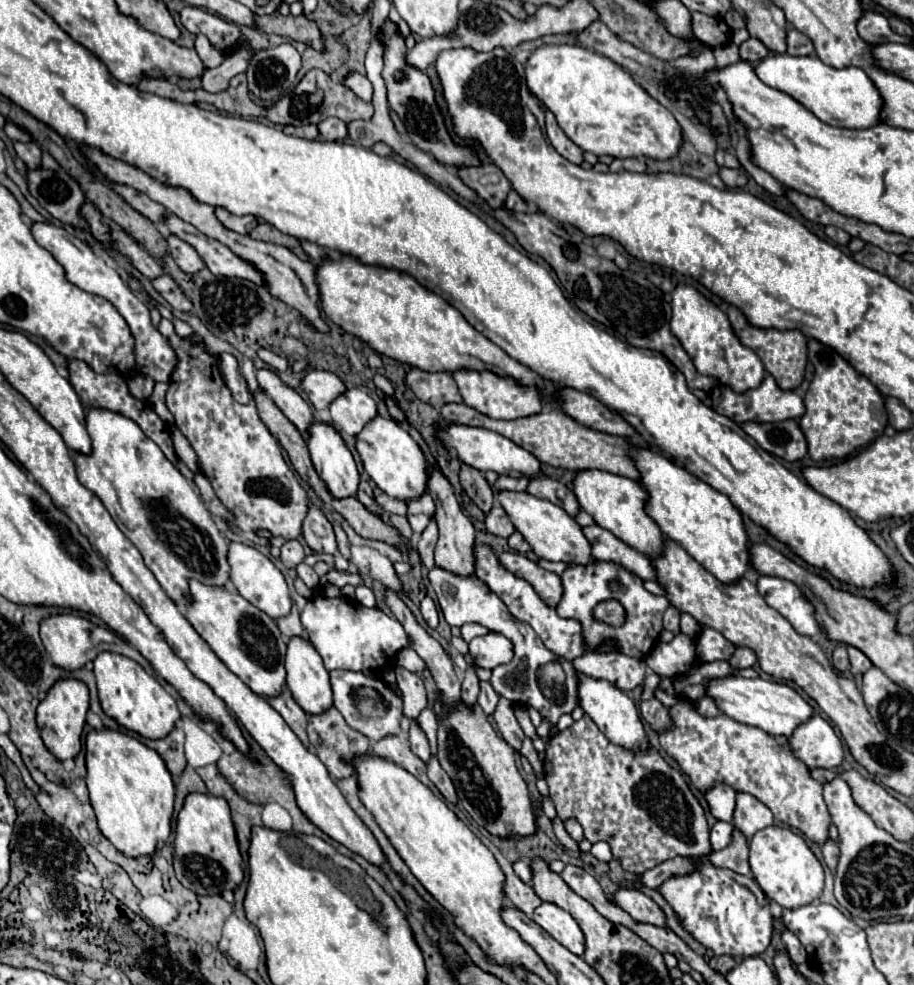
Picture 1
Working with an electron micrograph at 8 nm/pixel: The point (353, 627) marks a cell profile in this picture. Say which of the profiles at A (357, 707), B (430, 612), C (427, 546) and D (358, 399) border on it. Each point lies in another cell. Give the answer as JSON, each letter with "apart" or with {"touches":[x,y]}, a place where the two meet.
{"A":{"touches":[351,670]},"B":"apart","C":"apart","D":"apart"}

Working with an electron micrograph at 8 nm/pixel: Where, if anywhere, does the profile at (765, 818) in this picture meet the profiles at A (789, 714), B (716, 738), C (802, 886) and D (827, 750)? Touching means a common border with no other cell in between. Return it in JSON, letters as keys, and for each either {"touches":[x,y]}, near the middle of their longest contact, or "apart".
{"A":"apart","B":{"touches":[762,803]},"C":{"touches":[761,829]},"D":"apart"}

